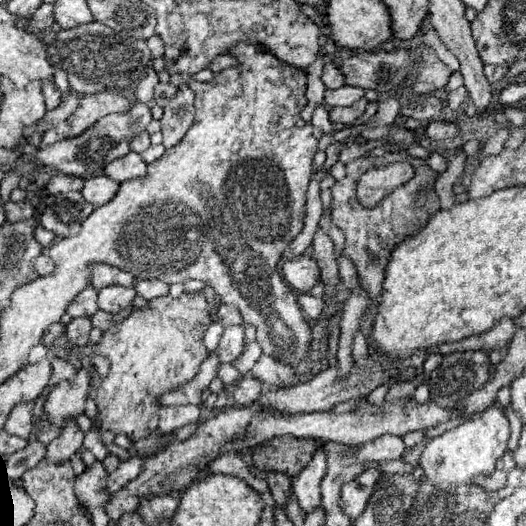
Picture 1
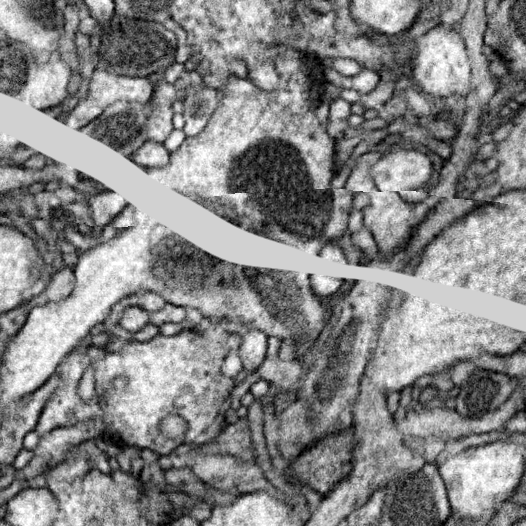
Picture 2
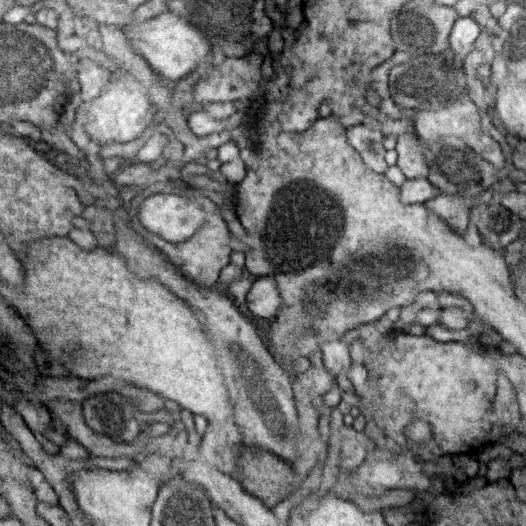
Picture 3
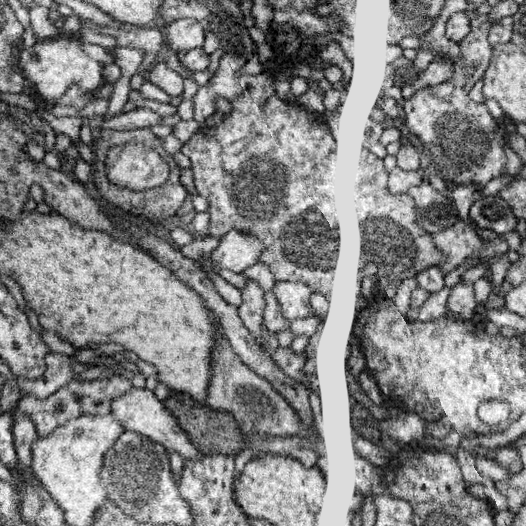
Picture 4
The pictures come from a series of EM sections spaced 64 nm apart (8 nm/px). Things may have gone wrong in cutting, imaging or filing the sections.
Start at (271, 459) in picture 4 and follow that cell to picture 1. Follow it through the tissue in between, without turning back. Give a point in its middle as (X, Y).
(217, 515)

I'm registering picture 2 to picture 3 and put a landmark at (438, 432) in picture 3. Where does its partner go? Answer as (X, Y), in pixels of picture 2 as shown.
(153, 427)

